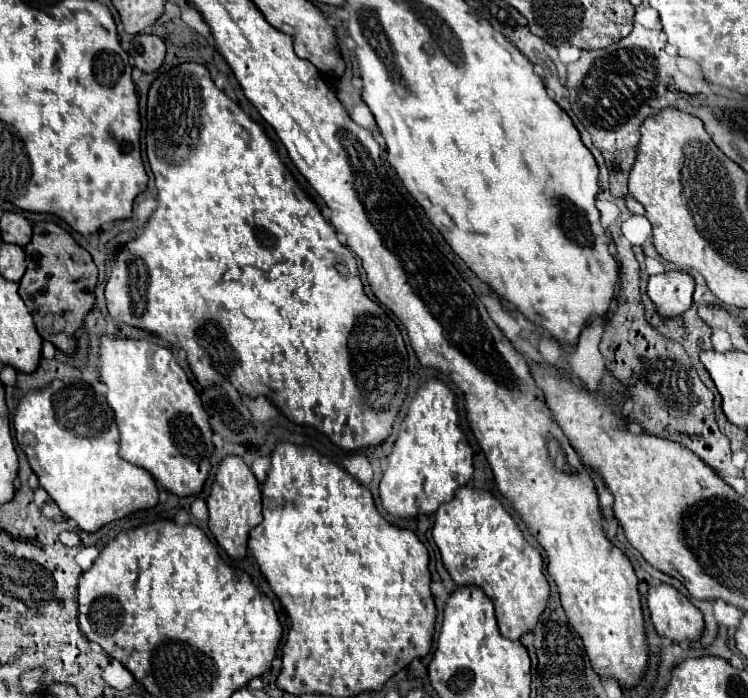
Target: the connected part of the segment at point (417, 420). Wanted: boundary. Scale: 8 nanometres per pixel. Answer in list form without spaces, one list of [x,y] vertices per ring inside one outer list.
[[[430,378],[418,388],[414,400],[410,402],[408,412],[400,424],[394,448],[388,456],[388,468],[380,482],[382,506],[392,516],[400,518],[414,518],[414,514],[432,514],[438,510],[440,504],[450,502],[450,498],[454,498],[454,492],[460,486],[464,486],[470,478],[472,478],[472,448],[460,426],[456,394],[438,378]]]

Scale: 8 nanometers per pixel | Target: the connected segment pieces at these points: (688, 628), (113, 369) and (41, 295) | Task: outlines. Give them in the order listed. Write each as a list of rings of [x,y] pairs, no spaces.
[[[670,584],[650,586],[648,610],[656,632],[672,642],[680,642],[684,638],[696,640],[702,634],[702,612]]]
[[[100,336],[98,340],[100,340],[98,372],[100,380],[108,388],[106,400],[114,410],[114,420],[120,432],[118,456],[130,464],[146,468],[168,492],[176,496],[196,496],[208,478],[214,444],[208,414],[202,408],[200,396],[190,384],[186,372],[178,366],[170,350],[152,344],[148,340],[122,338],[122,336]]]
[[[56,222],[34,224],[32,240],[28,246],[24,246],[24,252],[28,268],[20,280],[20,296],[30,308],[38,334],[70,354],[76,346],[70,334],[80,330],[84,314],[94,306],[98,270],[92,262],[92,256],[72,238],[68,230]]]

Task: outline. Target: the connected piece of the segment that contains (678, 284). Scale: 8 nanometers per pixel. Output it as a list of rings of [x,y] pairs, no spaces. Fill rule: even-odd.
[[[664,272],[650,276],[648,296],[662,318],[676,318],[692,306],[694,278],[686,272]]]

